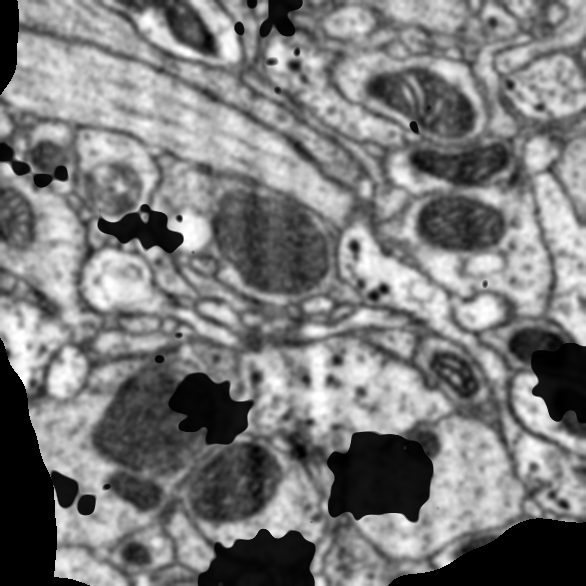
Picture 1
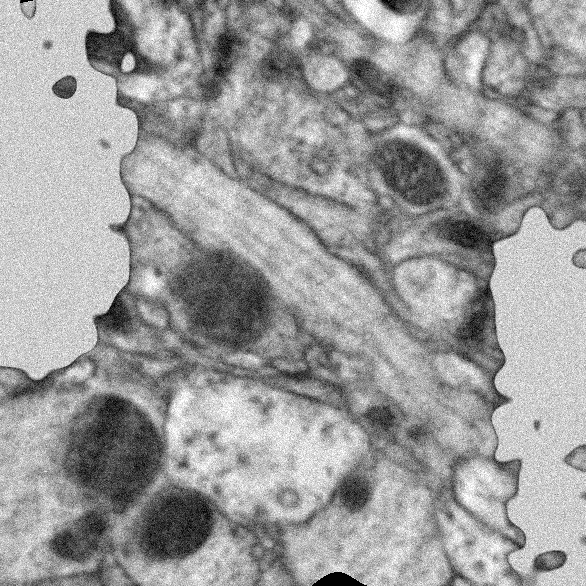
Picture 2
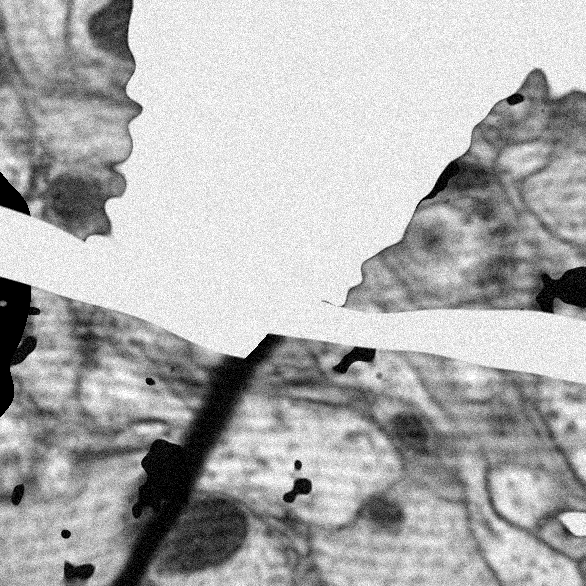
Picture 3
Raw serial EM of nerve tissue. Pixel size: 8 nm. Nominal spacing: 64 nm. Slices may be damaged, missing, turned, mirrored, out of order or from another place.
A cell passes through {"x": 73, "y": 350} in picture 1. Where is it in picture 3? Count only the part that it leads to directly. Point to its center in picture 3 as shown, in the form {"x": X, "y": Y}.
{"x": 55, "y": 468}

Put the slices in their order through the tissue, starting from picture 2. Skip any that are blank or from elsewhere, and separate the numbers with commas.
2, 3, 1

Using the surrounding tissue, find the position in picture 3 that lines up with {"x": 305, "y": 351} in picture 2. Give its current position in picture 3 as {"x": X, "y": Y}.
{"x": 317, "y": 357}

